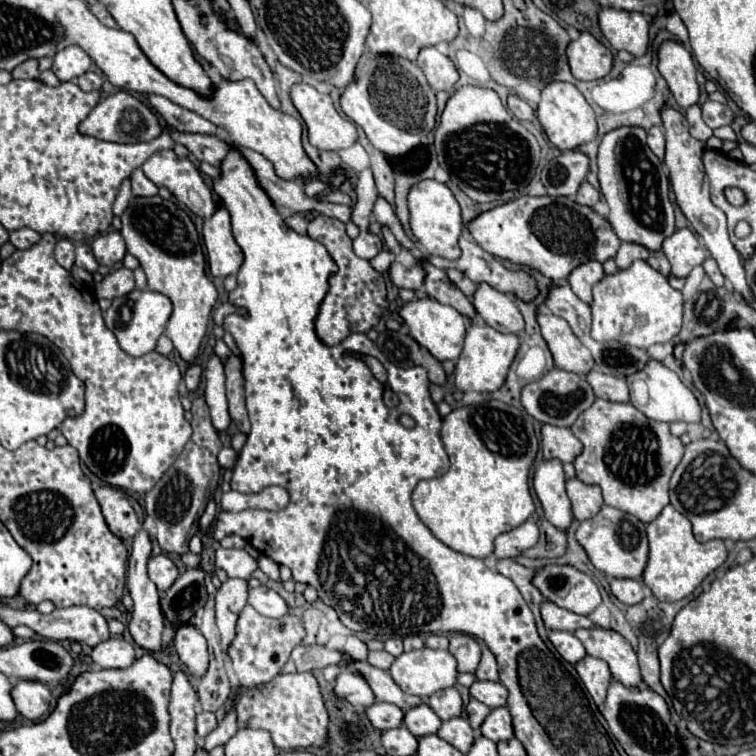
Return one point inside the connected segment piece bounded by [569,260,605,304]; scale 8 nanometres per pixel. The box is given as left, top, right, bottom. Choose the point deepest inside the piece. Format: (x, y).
(583, 278)

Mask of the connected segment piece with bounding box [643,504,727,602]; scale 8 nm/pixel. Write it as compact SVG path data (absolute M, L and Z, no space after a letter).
M671 504L663 508L657 520L647 524L647 538L649 562L643 572L643 582L661 602L677 602L681 598L687 598L703 582L703 578L715 568L719 568L727 558L723 540L709 540L705 544L697 542L691 532L691 522Z

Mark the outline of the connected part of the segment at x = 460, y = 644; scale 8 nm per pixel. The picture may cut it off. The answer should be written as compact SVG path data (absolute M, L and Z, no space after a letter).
M453 634L451 644L449 644L449 652L455 656L461 672L475 674L479 660L481 660L481 646L477 644L477 640L473 636Z

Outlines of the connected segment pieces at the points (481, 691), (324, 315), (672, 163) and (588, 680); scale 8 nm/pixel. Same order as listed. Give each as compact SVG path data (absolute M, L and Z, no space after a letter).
M475 680L471 686L471 696L479 702L483 702L489 708L499 708L507 704L507 688L501 682L481 682Z
M319 214L309 222L307 232L313 240L321 242L329 250L329 254L333 256L333 260L339 266L339 272L333 274L331 280L329 280L331 288L329 288L329 292L327 292L323 304L321 304L321 310L319 310L319 316L317 316L317 322L315 322L315 330L317 330L319 338L325 344L333 346L333 344L343 342L353 332L371 330L379 322L385 308L389 306L383 274L377 272L367 260L359 258L353 252L351 238L345 232L345 224L339 222L337 218L329 218L329 216Z
M665 106L661 110L663 116L663 126L665 126L665 138L667 138L667 152L665 152L665 164L671 172L671 184L677 196L677 204L683 210L683 214L689 218L689 222L693 224L693 228L697 230L697 234L705 240L705 246L709 250L709 254L715 258L715 262L719 264L721 274L729 280L729 284L733 286L733 290L743 296L743 300L747 304L753 304L755 298L751 294L751 288L747 286L745 280L745 270L743 270L743 258L739 256L739 252L733 248L731 240L729 240L729 232L727 232L727 218L723 214L723 210L719 210L711 198L709 198L709 182L707 182L707 174L701 162L701 156L705 152L705 142L695 140L689 134L687 128L687 120L681 112L671 110L669 106Z
M585 656L575 668L577 668L577 674L583 680L585 688L589 690L591 698L595 700L595 704L597 706L603 704L605 696L607 696L607 688L609 688L611 680L613 680L609 666L599 658Z

